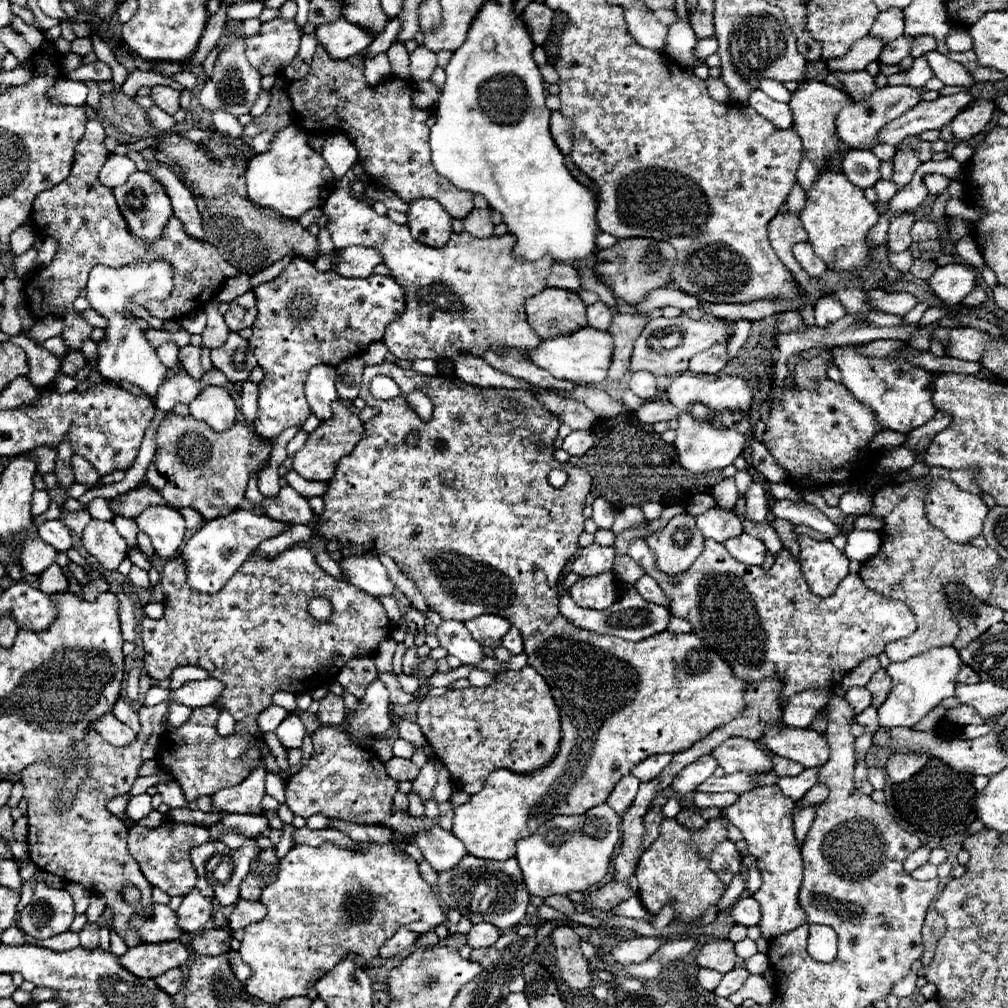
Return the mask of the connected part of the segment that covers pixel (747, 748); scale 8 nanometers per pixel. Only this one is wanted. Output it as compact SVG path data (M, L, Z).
M728 738L712 750L716 762L724 768L726 774L734 772L770 772L770 758L746 738Z

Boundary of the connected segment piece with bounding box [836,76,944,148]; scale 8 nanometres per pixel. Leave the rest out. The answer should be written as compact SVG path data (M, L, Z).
M936 76L930 78L922 88L912 88L912 86L884 86L884 88L878 88L864 102L850 104L848 108L844 108L844 112L840 112L840 116L836 118L836 132L850 148L862 148L862 146L868 148L868 146L874 144L874 138L884 124L898 118L900 114L904 114L906 110L910 110L912 106L916 106L920 102L922 90L936 90L938 92L942 88L944 88L944 82L938 80Z

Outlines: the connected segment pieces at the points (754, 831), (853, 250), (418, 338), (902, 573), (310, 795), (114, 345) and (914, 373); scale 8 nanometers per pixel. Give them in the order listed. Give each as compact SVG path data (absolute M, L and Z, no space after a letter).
M760 786L744 792L740 794L740 800L726 810L730 822L744 834L744 840L748 842L748 852L758 860L762 872L762 886L754 894L754 900L762 908L762 920L758 928L768 942L772 942L774 936L808 924L806 912L798 904L798 888L802 884L802 854L794 838L792 810L794 802L786 798L776 786Z
M830 168L820 170L812 190L806 192L804 210L798 214L804 230L808 232L808 242L812 244L814 252L832 270L858 270L872 264L868 258L872 248L868 246L866 234L878 222L878 216L880 214L876 206L866 200L862 188L854 186L846 174L834 172Z
M348 170L346 176L336 184L328 200L324 202L324 214L330 218L328 230L338 250L348 246L370 246L380 250L384 256L384 264L392 270L394 280L406 290L406 312L402 314L400 320L388 324L384 334L384 344L396 358L440 360L444 356L456 356L462 350L472 350L474 354L482 356L486 348L496 348L496 350L516 348L524 356L528 356L526 352L540 344L540 338L526 322L524 302L526 298L546 288L546 278L552 270L554 260L548 260L548 256L544 256L544 260L536 260L536 262L518 262L512 256L512 248L516 240L512 234L474 238L468 236L468 232L462 232L462 234L452 234L450 242L444 248L426 246L410 236L408 226L394 224L388 216L380 216L374 212L374 208L352 198L350 192L352 182L354 182L354 172Z
M910 480L908 484L892 484L878 490L874 496L872 516L880 516L886 522L886 526L880 530L882 548L874 558L866 560L860 570L860 578L864 578L866 586L886 598L902 600L916 616L916 632L904 640L888 644L884 650L894 662L924 654L936 646L952 644L958 636L958 624L948 610L942 586L948 582L962 582L974 592L978 600L986 602L992 592L990 572L1000 562L1000 556L992 548L956 544L948 540L938 528L934 528L924 514L924 496L926 488L922 488L920 482L912 484Z
M318 726L310 738L314 744L310 762L286 782L286 806L294 816L310 818L312 814L324 814L354 824L382 824L400 834L412 834L432 826L432 820L426 816L412 818L408 812L392 812L396 780L386 774L384 764L374 752L352 746L348 734L334 730L334 726Z
M152 262L152 264L132 264L122 268L108 268L108 266L94 266L88 278L88 300L92 308L108 318L106 338L98 342L98 370L104 380L128 380L140 386L152 400L156 398L158 386L164 382L166 366L156 356L156 350L144 338L144 330L134 322L132 314L128 312L128 302L146 304L150 300L166 300L172 292L172 266L168 262Z
M836 346L832 348L834 360L842 374L842 384L866 406L876 412L880 424L894 432L912 432L914 428L926 424L934 414L936 406L932 402L932 374L924 368L916 368L902 358L870 358L856 352L858 346Z

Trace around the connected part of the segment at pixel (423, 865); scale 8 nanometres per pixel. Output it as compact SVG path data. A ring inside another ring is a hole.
M420 860L418 870L420 870L420 876L422 876L430 886L436 886L436 882L438 882L438 874L436 874L436 870L434 870L426 860Z

